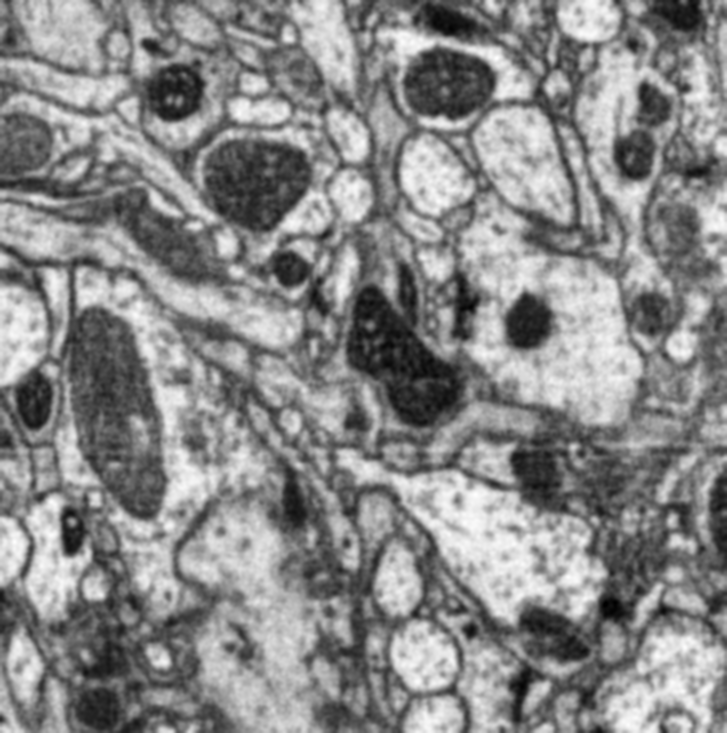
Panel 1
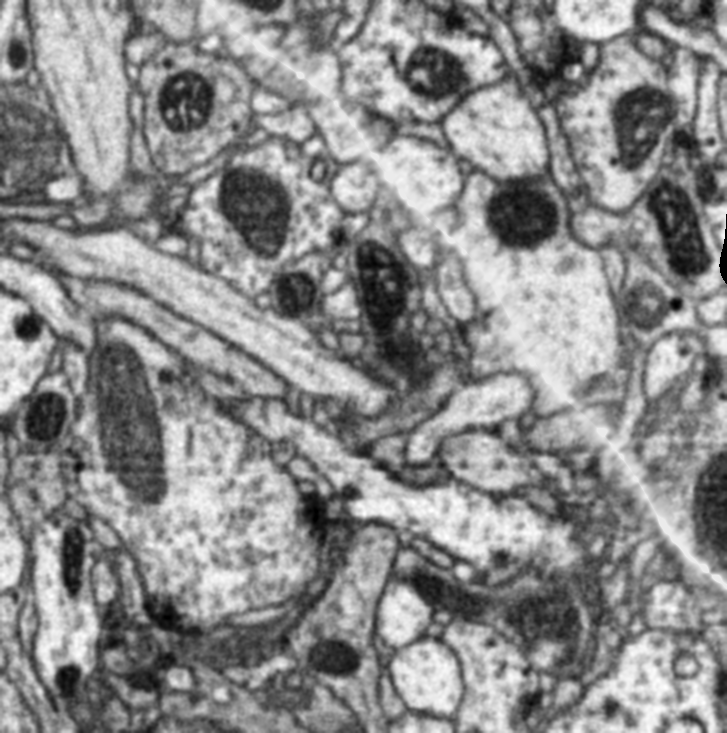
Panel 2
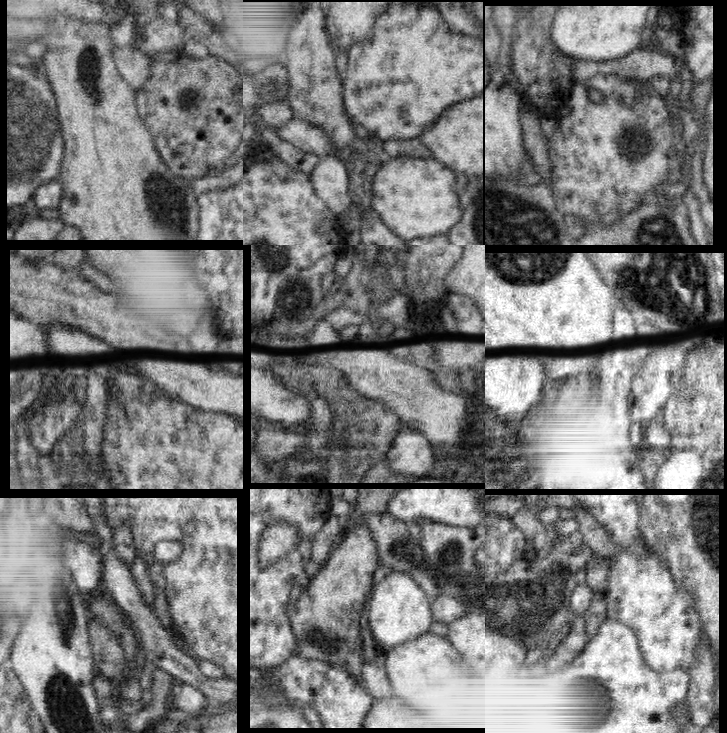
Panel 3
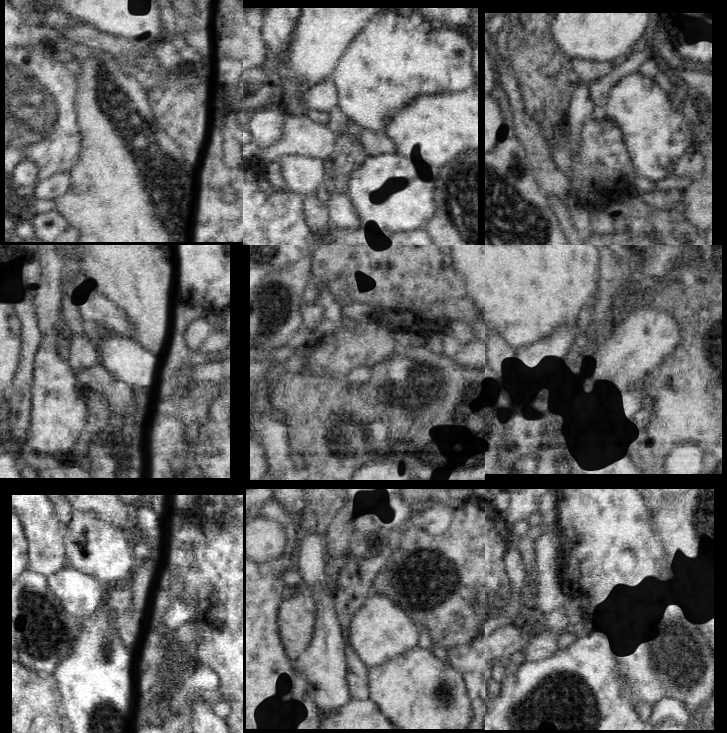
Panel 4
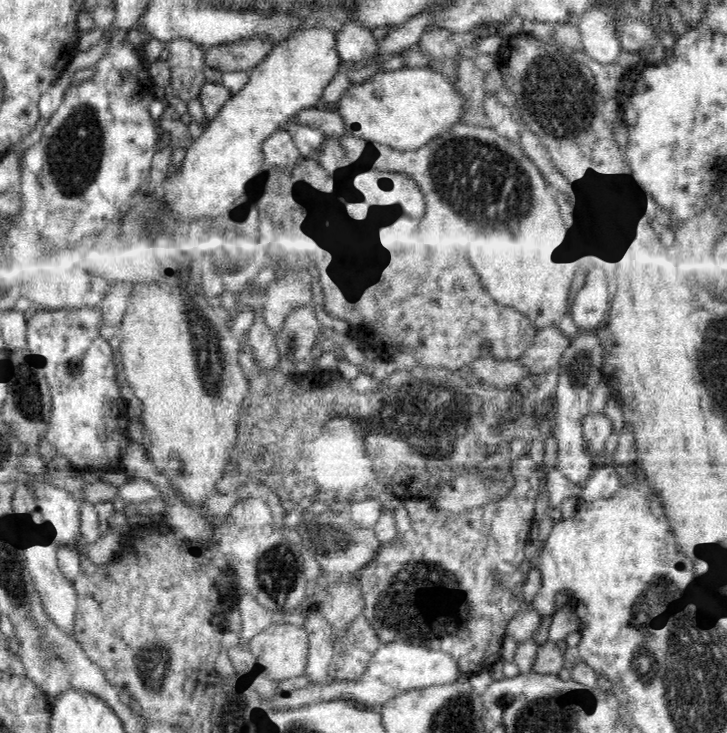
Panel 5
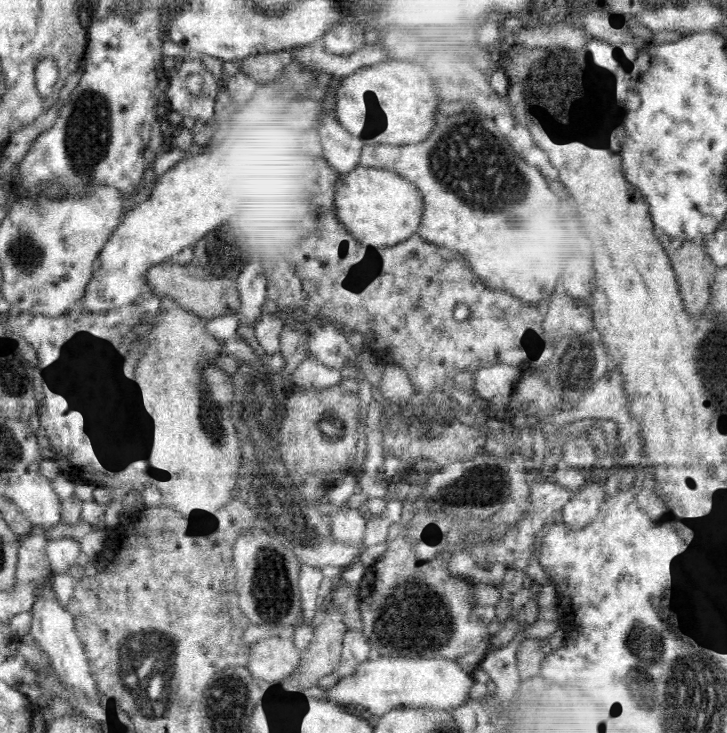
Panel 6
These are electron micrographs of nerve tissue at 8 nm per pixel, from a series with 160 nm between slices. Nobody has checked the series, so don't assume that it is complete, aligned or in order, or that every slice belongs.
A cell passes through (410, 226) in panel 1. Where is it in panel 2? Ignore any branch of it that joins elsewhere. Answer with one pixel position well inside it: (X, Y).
(459, 303)

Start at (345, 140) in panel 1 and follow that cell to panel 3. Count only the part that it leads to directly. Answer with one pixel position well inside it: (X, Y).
(315, 89)

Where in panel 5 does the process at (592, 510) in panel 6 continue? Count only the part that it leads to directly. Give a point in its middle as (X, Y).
(603, 482)

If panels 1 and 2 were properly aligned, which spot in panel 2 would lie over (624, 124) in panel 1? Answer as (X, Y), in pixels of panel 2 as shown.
(617, 117)

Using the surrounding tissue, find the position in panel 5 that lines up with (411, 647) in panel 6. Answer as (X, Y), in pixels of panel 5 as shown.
(418, 647)

